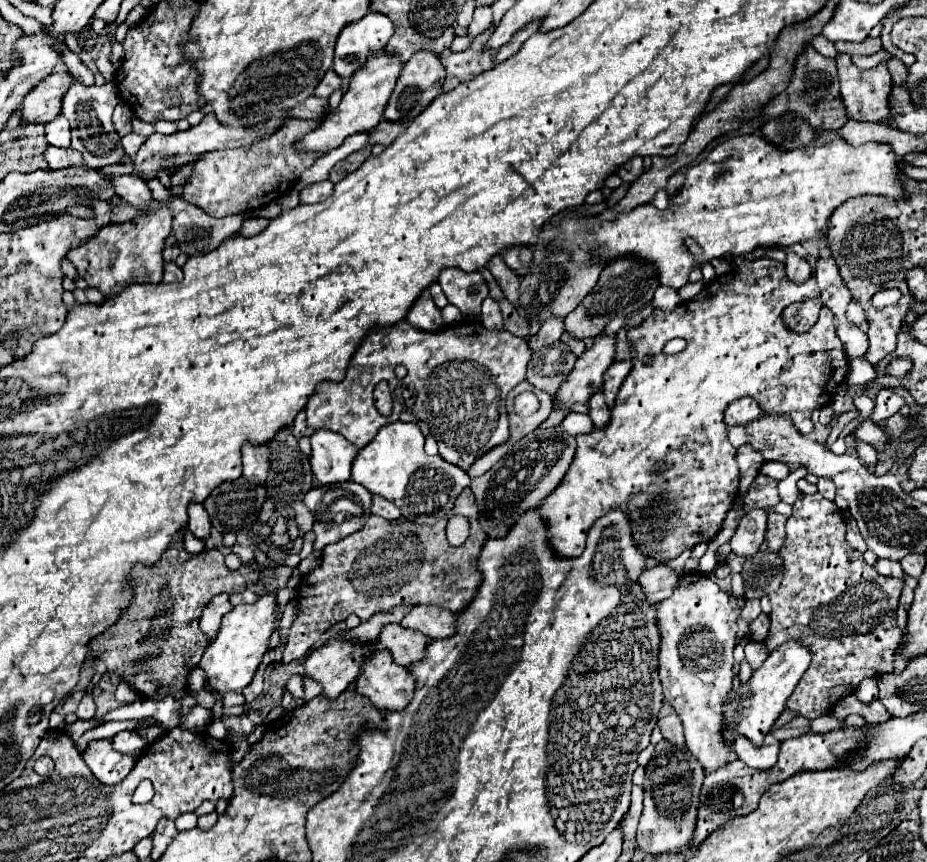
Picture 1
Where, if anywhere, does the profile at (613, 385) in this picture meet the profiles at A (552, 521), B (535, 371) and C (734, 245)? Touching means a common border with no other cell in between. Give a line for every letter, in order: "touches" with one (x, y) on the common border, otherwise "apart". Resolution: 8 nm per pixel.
A: touches (622, 383)
B: apart
C: apart

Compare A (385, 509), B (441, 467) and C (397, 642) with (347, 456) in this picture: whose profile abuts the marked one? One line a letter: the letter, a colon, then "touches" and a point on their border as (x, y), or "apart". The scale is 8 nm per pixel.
A: apart
B: touches (352, 463)
C: apart

